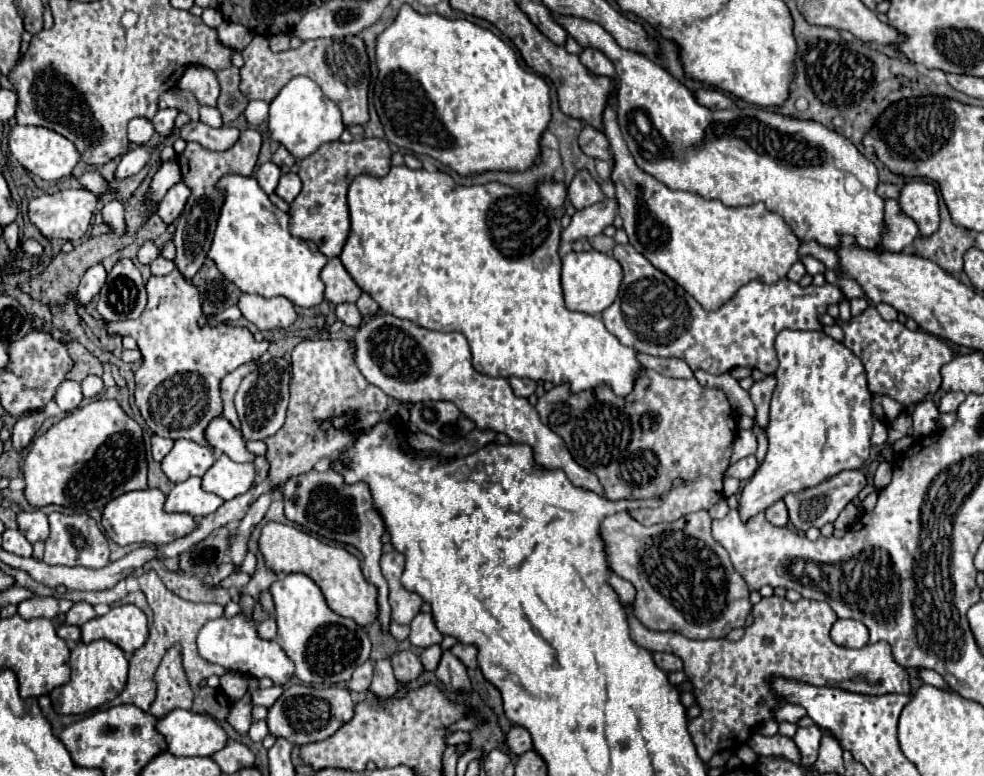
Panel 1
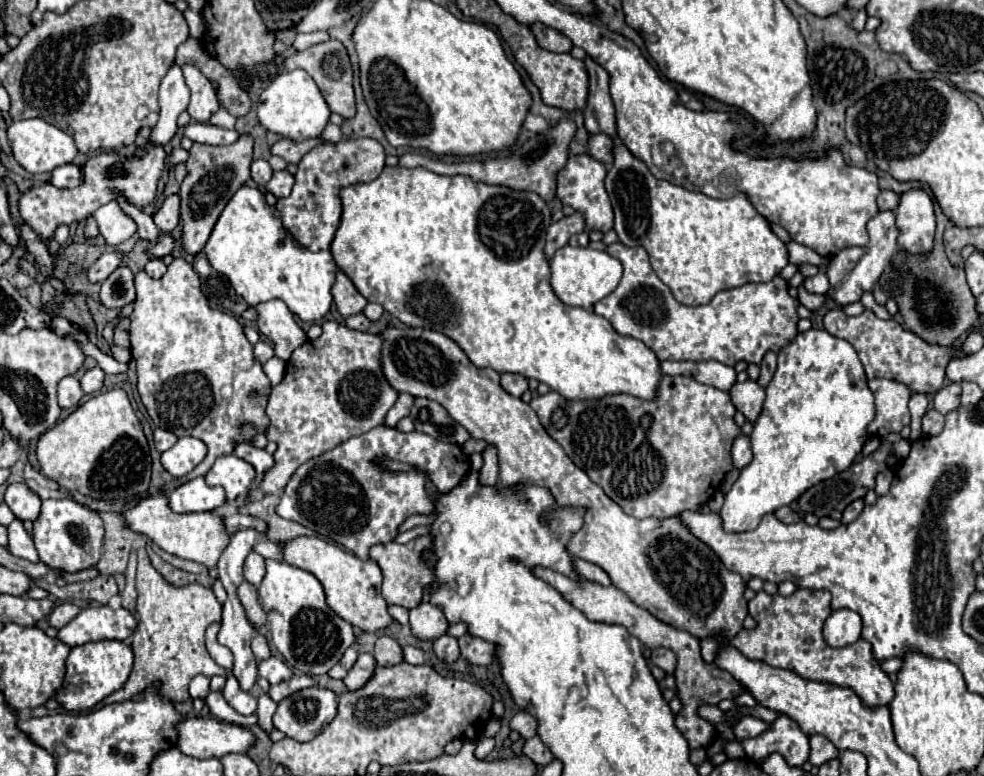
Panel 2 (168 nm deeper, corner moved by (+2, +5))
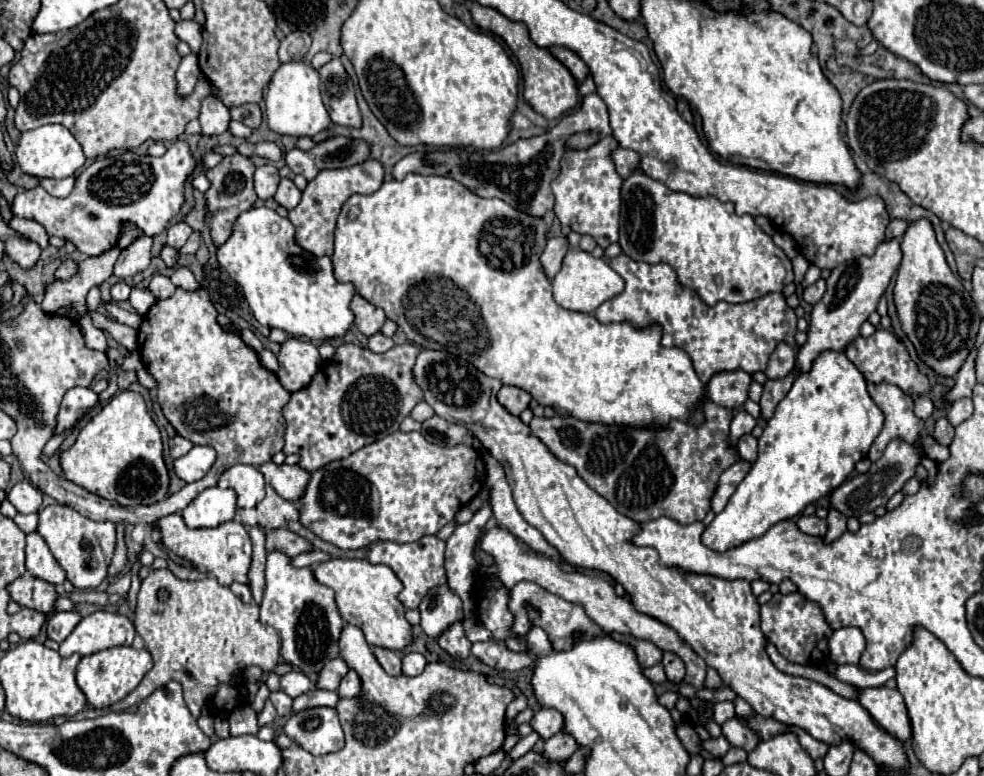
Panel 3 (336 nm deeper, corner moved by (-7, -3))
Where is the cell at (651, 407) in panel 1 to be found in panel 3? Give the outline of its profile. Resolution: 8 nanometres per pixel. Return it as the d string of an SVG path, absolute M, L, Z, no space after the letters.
M707 400L703 404L703 414L705 414L705 422L701 426L689 426L687 422L673 420L667 430L649 430L649 428L639 430L639 428L623 428L623 426L587 424L571 416L533 418L529 422L529 428L531 434L539 438L557 460L573 466L577 474L587 482L587 486L593 488L597 494L601 494L619 514L635 522L647 522L659 516L669 516L681 524L691 524L703 520L705 514L711 510L709 500L719 476L737 460L735 448L729 448L727 444L733 410L719 408L717 404L711 404L711 400Z

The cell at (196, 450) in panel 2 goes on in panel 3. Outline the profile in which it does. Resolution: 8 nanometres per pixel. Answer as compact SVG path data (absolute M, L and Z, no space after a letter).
M193 446L185 456L175 460L175 474L185 482L201 480L215 462L215 450L211 446Z

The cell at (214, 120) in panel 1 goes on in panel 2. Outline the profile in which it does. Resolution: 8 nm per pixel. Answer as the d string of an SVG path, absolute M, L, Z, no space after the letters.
M220 108L220 110L210 118L210 122L212 122L214 126L220 126L220 128L234 128L236 118L234 118L234 116L230 116L224 108Z

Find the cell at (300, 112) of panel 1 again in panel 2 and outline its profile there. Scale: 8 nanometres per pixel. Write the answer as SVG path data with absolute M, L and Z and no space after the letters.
M292 70L278 74L268 88L262 92L258 102L258 118L264 128L294 142L302 142L308 138L320 138L326 124L330 122L330 106L326 104L320 88L312 80L312 76L304 70Z

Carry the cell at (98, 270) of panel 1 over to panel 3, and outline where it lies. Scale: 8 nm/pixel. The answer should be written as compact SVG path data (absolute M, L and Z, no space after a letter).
M149 236L137 238L129 248L121 252L113 274L119 278L129 278L135 276L137 272L147 270L147 266L151 264L151 246L153 246L153 238Z

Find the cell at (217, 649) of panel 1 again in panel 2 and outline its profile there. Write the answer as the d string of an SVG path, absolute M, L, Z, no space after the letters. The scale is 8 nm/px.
M270 656L266 660L260 660L258 662L258 672L270 684L278 684L278 682L288 680L292 676L292 670L286 666L286 662L280 656Z

